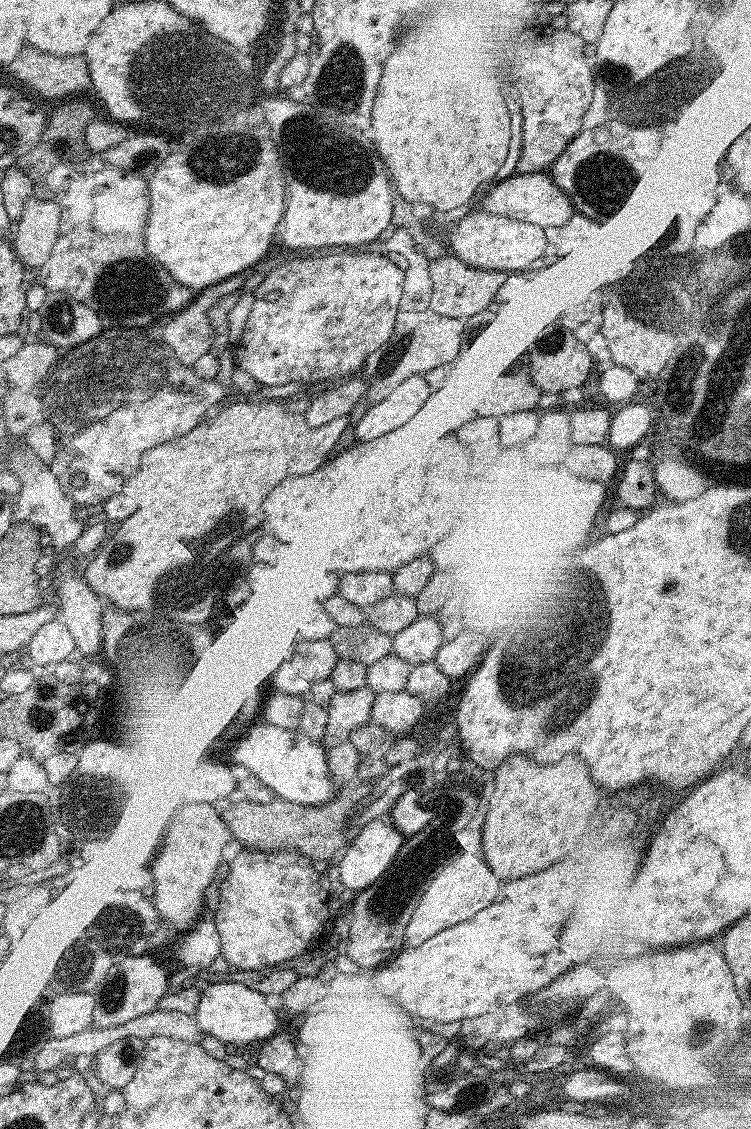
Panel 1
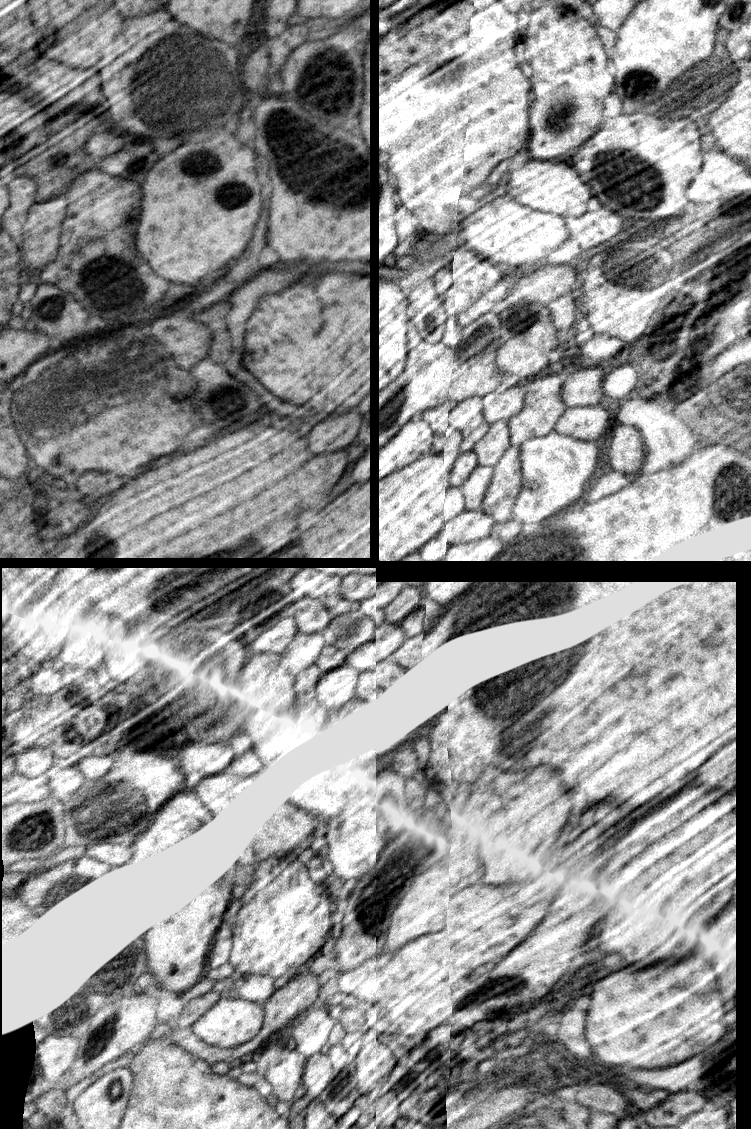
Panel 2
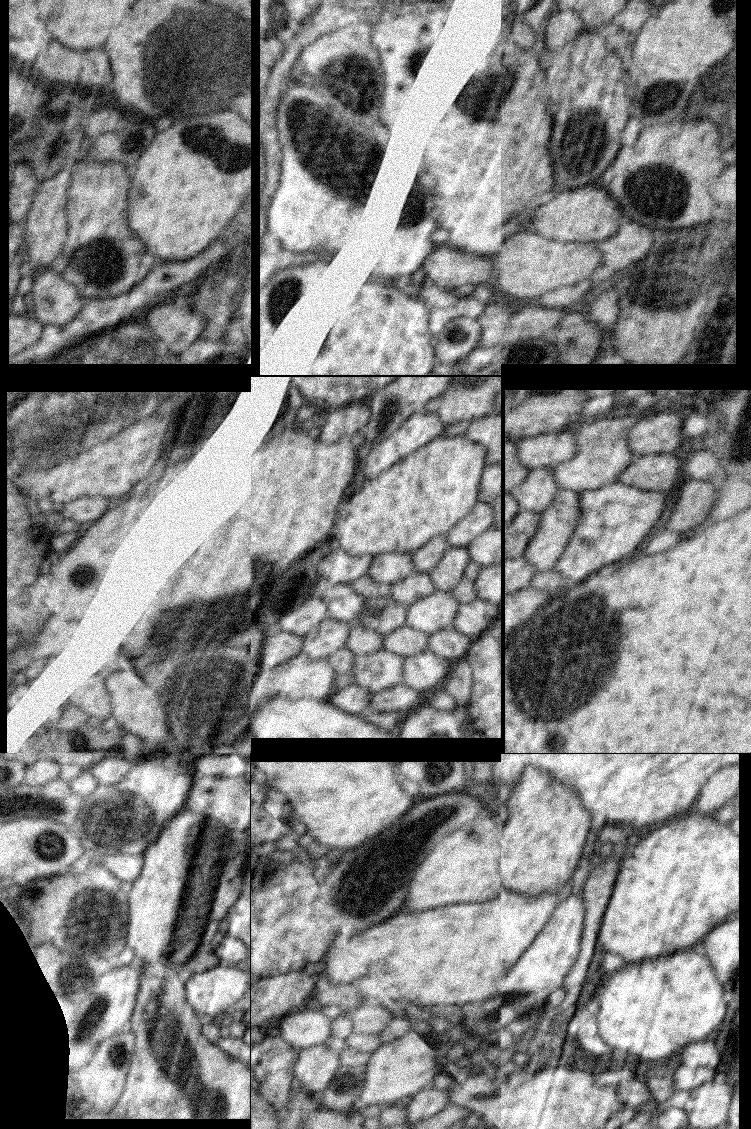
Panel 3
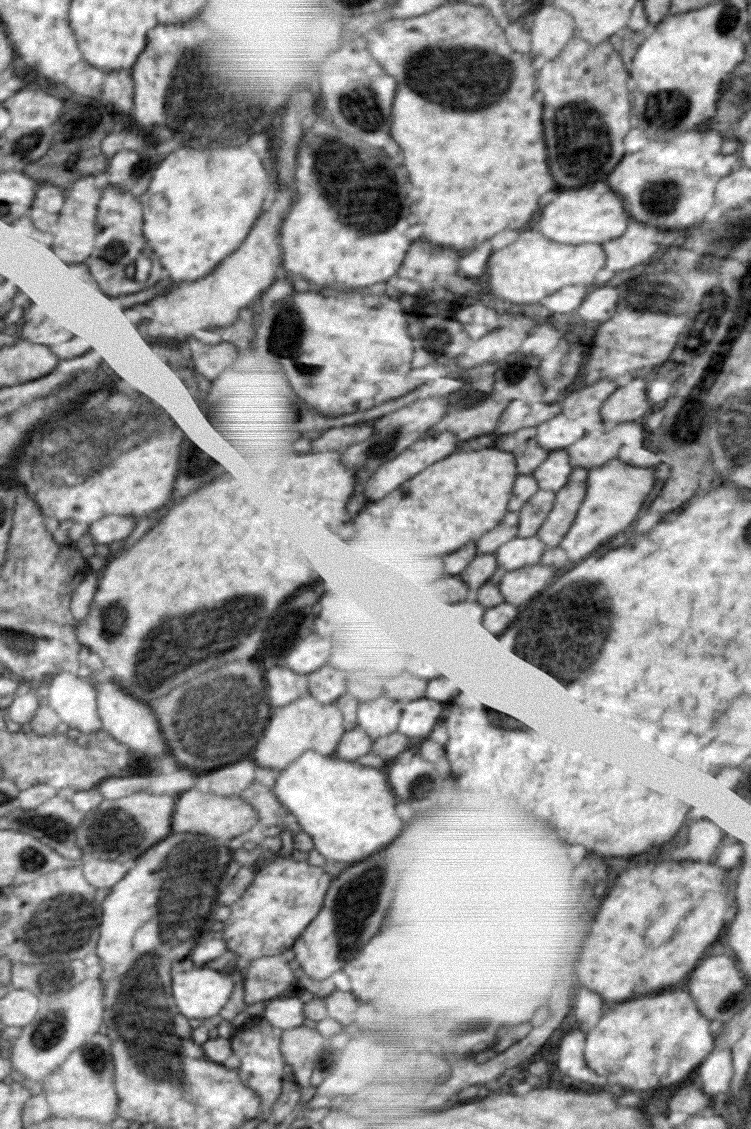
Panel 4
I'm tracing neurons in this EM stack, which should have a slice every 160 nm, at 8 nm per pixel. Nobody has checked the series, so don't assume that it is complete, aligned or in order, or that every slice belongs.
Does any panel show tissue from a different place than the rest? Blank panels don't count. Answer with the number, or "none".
none

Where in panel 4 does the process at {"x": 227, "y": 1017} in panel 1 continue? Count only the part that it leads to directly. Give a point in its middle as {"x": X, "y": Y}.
{"x": 202, "y": 993}

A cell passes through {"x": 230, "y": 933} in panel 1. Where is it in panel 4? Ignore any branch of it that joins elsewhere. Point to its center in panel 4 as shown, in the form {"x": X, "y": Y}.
{"x": 288, "y": 895}

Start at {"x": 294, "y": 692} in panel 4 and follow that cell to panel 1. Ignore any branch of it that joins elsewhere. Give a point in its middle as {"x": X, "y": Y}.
{"x": 283, "y": 710}

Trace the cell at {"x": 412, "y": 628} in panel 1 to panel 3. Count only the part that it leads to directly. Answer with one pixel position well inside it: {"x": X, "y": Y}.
{"x": 437, "y": 611}

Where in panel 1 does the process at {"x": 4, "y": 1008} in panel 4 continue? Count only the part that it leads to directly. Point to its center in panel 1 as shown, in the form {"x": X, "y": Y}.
{"x": 70, "y": 1014}

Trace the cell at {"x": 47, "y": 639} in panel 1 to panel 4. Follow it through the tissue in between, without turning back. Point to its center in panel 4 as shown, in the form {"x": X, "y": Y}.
{"x": 73, "y": 698}

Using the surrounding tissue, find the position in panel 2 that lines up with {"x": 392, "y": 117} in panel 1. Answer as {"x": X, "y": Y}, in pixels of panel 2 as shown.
{"x": 391, "y": 112}

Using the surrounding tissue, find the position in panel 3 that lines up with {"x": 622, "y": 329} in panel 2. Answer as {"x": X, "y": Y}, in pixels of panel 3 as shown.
{"x": 665, "y": 347}

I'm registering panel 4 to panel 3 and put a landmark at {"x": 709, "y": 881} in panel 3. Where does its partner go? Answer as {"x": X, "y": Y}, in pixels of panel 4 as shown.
{"x": 697, "y": 910}

